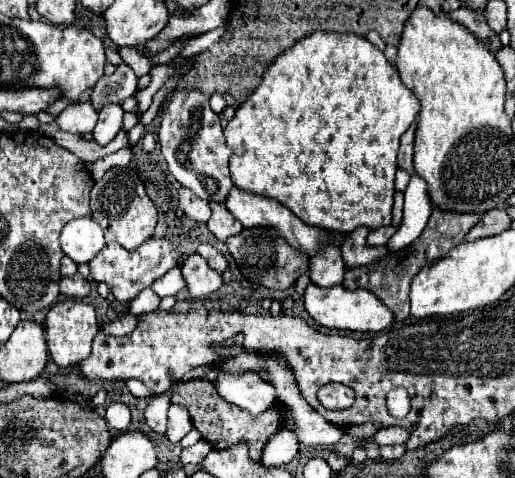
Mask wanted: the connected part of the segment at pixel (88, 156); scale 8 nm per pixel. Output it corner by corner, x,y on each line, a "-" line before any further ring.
47,123
41,124
38,129
40,134
44,134
52,138
59,146
68,148
70,152
74,152
74,156
80,156
80,160
84,164
92,164
120,148
130,148
130,140
128,140
128,132
126,130
120,130
116,134
116,138
106,144
106,146
100,146
96,140
84,140
84,138
78,138
78,135
62,132
55,124

